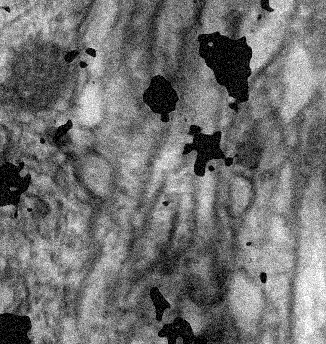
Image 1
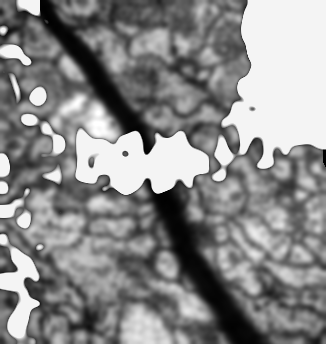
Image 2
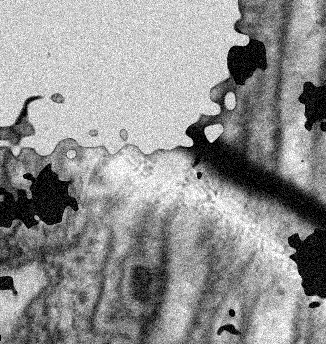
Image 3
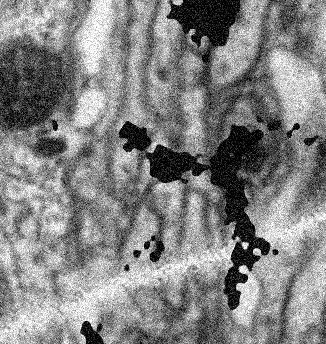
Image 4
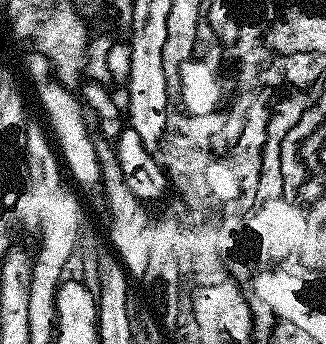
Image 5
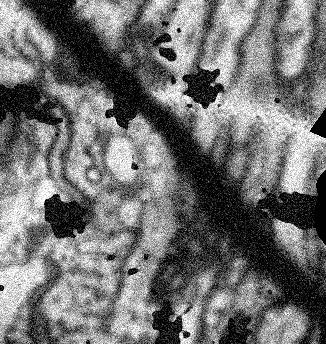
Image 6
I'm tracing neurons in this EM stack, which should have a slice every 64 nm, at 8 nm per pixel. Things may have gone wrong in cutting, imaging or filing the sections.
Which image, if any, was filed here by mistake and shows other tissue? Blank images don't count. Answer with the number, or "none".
2

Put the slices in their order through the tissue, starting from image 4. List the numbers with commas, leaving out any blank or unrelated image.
4, 1, 6, 3, 5

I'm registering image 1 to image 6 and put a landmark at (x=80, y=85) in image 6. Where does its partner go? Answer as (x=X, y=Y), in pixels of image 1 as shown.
(x=31, y=106)

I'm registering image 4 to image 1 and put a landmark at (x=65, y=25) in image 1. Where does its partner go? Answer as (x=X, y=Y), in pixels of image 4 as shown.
(x=56, y=31)

